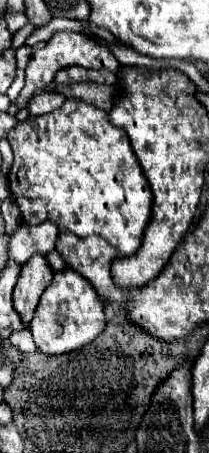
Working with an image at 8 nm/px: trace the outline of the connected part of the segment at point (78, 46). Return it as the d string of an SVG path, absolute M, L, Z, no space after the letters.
M58 30L58 32L52 34L52 38L46 42L46 46L44 46L42 50L36 50L36 52L32 54L32 58L30 58L30 62L28 62L28 68L26 68L26 84L24 84L24 88L22 88L22 92L20 92L20 96L16 98L16 108L18 108L18 110L26 108L30 96L32 96L36 90L48 86L48 84L54 80L54 76L56 76L56 72L58 72L60 68L64 68L64 66L74 66L74 64L84 66L84 68L90 68L90 70L106 68L106 70L110 70L110 72L118 72L118 66L120 66L120 62L114 58L114 54L112 54L108 48L100 46L98 42L94 42L92 38L88 38L86 34L82 34L82 32L72 32L72 30Z

